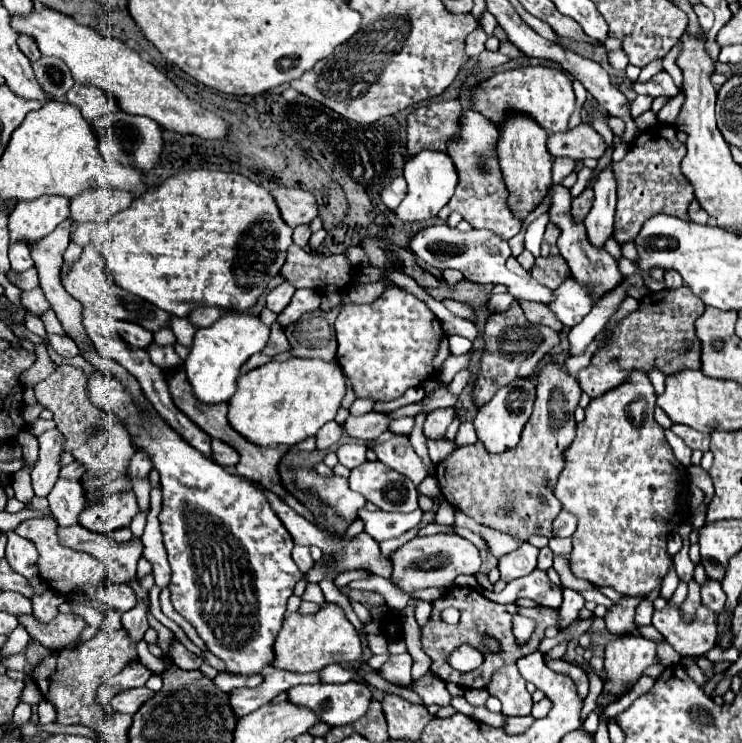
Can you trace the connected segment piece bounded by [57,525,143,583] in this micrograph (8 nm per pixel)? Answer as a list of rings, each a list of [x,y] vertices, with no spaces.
[[[69,525],[69,527],[57,527],[59,543],[75,549],[85,551],[99,561],[103,561],[109,569],[109,581],[111,583],[125,583],[131,577],[135,577],[137,561],[143,555],[143,543],[141,541],[127,541],[127,543],[115,543],[107,535],[97,535],[93,531],[83,531],[81,525]]]

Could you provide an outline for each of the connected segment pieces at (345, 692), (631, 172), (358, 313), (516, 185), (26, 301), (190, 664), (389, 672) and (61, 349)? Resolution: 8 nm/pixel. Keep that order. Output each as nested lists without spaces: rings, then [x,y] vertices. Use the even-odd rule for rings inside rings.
[[[347,681],[347,683],[319,683],[319,685],[305,685],[305,687],[293,687],[293,691],[287,693],[287,701],[311,709],[319,721],[327,723],[329,727],[339,727],[339,725],[349,725],[357,721],[361,715],[365,715],[369,703],[371,703],[371,693],[363,681]]]
[[[655,125],[647,131],[641,131],[637,135],[637,139],[631,143],[631,147],[627,149],[627,155],[619,163],[611,165],[615,181],[617,181],[617,211],[615,211],[613,237],[619,245],[633,241],[637,237],[637,233],[641,231],[643,223],[657,213],[675,215],[683,221],[689,221],[687,209],[689,209],[689,203],[695,199],[695,193],[693,193],[693,187],[687,181],[687,177],[681,173],[681,161],[685,157],[685,145],[679,143],[675,135],[677,135],[677,129],[673,125]]]
[[[389,283],[387,291],[373,303],[343,305],[335,321],[335,337],[339,343],[337,363],[351,379],[357,397],[373,401],[391,401],[401,397],[409,387],[421,387],[427,379],[437,377],[443,361],[449,357],[447,335],[443,333],[435,313],[421,299],[395,287],[393,283]]]
[[[511,115],[501,129],[501,139],[497,147],[501,173],[505,179],[505,187],[509,191],[507,203],[513,215],[521,221],[543,201],[551,187],[551,167],[553,167],[553,155],[547,151],[547,133],[543,127],[533,123],[525,115]]]
[[[41,287],[31,289],[31,291],[23,291],[23,293],[21,293],[21,305],[23,305],[29,313],[33,313],[33,315],[37,315],[37,317],[41,317],[45,311],[51,309],[51,305],[49,305],[49,301],[45,299]]]
[[[175,639],[169,647],[169,657],[173,661],[173,665],[177,665],[179,669],[197,669],[201,665],[201,659],[191,653],[179,639]]]
[[[408,652],[392,655],[389,660],[378,670],[378,674],[386,681],[407,685],[412,681],[411,667],[412,657]]]
[[[49,335],[49,345],[55,349],[55,353],[59,353],[61,357],[75,357],[79,355],[79,349],[75,345],[73,339],[69,339],[67,335]]]

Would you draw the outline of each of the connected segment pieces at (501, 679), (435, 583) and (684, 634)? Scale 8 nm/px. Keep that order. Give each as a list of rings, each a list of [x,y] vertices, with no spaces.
[[[503,665],[499,667],[489,685],[487,685],[489,695],[497,697],[503,703],[503,713],[507,717],[523,717],[531,715],[533,699],[531,693],[525,689],[525,679],[517,671],[515,665]]]
[[[439,533],[431,537],[415,537],[403,547],[399,547],[397,551],[393,551],[391,555],[393,555],[393,579],[391,581],[397,583],[405,591],[425,589],[425,587],[439,587],[439,589],[451,587],[457,575],[461,573],[475,575],[479,573],[479,567],[483,563],[479,549],[471,541],[459,535],[447,535],[447,533]]]
[[[667,601],[667,605],[663,609],[653,613],[653,625],[673,645],[673,649],[679,655],[705,655],[709,649],[713,649],[713,645],[717,641],[717,613],[707,609],[703,603],[695,609],[695,619],[685,621],[681,607]]]

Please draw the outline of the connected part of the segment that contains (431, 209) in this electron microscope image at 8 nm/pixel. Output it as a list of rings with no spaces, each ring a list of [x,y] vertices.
[[[421,151],[413,159],[405,163],[405,181],[407,181],[407,195],[401,205],[393,211],[397,219],[403,223],[415,223],[437,217],[437,213],[449,203],[453,191],[457,187],[457,169],[453,161],[439,151]]]

